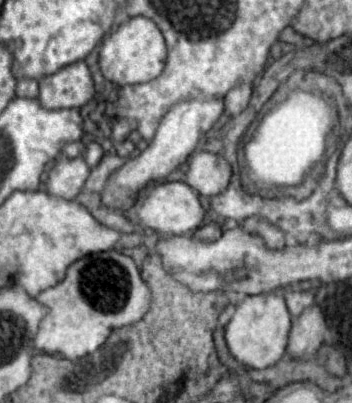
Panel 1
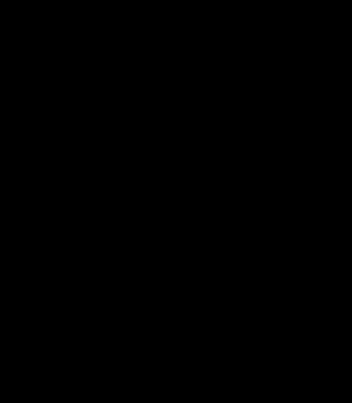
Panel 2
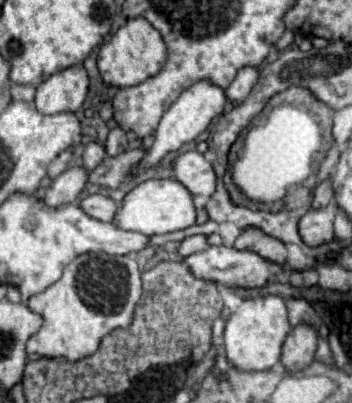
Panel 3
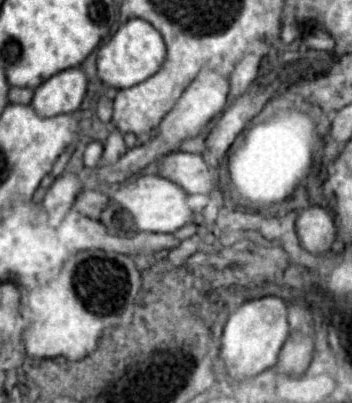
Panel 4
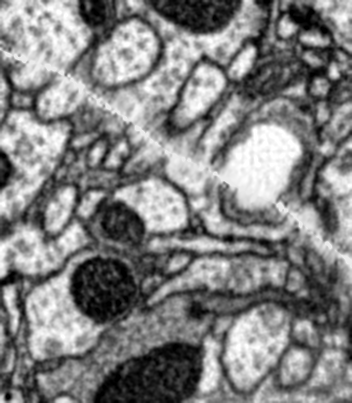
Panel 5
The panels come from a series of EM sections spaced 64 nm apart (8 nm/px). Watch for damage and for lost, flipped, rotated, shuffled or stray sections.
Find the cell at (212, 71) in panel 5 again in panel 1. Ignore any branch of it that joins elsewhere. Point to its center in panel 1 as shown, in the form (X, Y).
(179, 133)

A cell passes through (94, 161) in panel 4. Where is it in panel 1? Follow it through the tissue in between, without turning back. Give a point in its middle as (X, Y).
(94, 154)

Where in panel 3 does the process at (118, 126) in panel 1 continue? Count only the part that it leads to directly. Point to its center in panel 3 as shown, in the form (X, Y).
(117, 144)

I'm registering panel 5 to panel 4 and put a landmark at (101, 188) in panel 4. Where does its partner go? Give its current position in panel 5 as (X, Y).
(105, 190)

